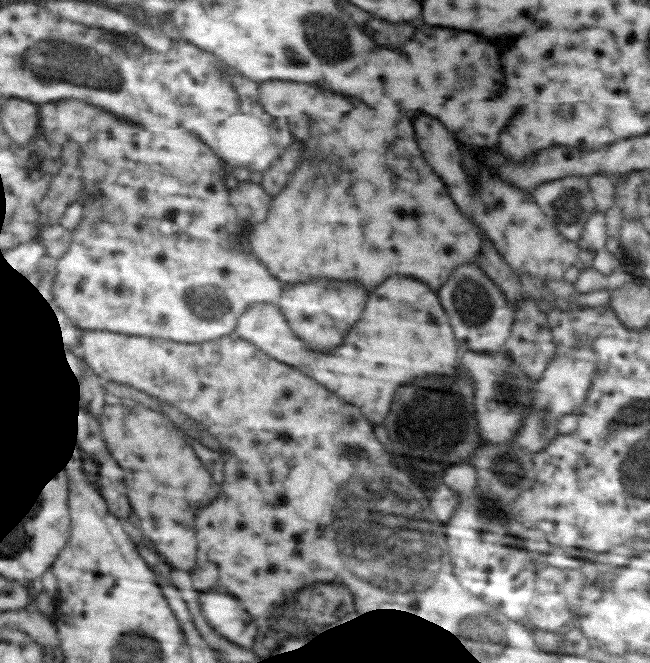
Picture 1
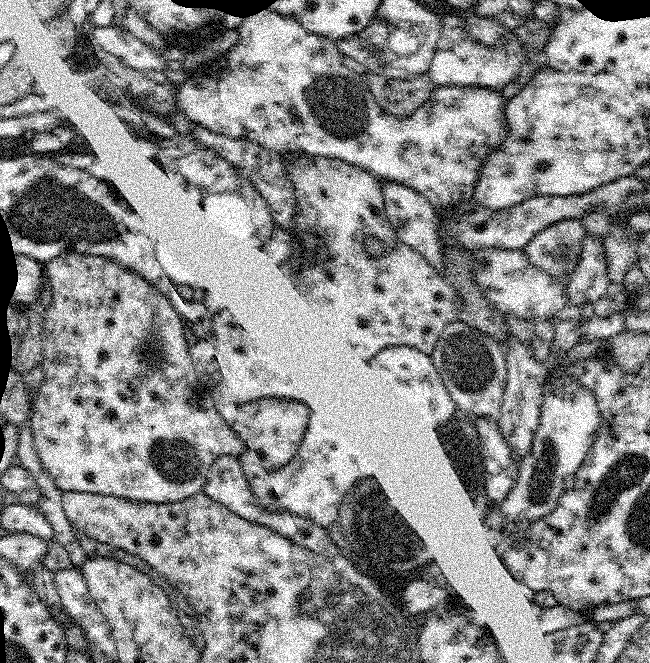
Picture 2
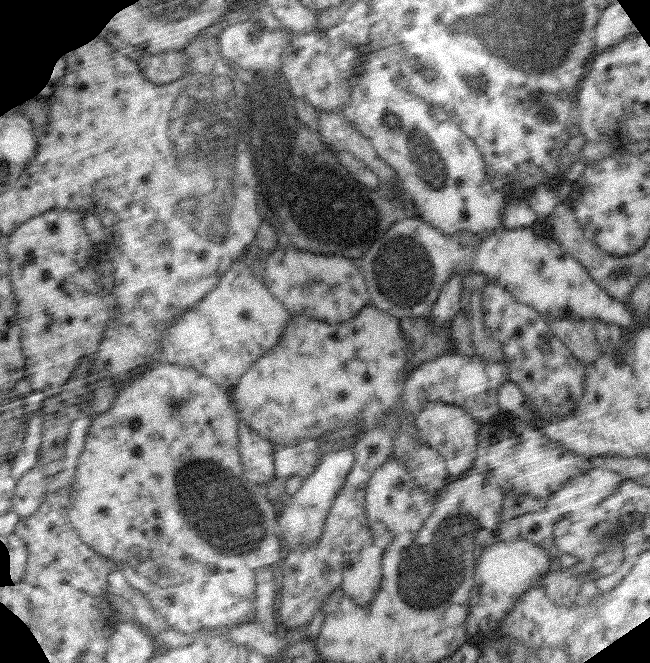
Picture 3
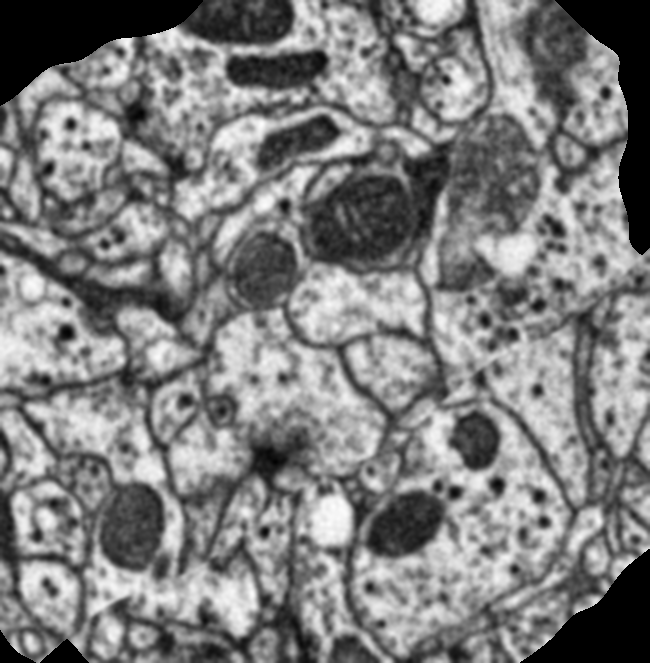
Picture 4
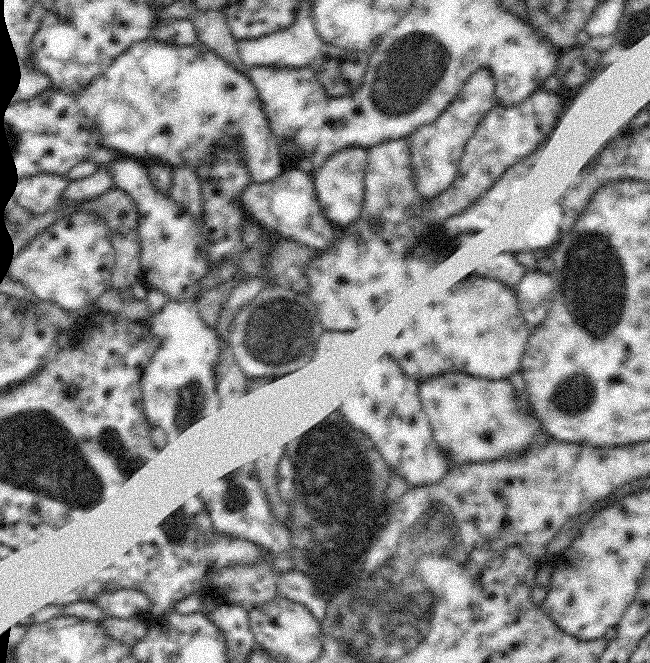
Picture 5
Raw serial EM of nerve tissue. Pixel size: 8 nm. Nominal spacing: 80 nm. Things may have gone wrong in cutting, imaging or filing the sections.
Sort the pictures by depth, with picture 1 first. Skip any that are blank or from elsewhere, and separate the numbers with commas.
1, 2, 4, 5, 3

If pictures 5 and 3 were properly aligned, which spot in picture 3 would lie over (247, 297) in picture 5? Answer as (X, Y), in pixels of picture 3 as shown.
(445, 279)

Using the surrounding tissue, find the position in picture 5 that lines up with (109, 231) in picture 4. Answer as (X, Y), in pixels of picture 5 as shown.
(156, 234)

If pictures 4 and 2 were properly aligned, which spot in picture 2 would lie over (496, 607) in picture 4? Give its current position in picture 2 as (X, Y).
(36, 370)

